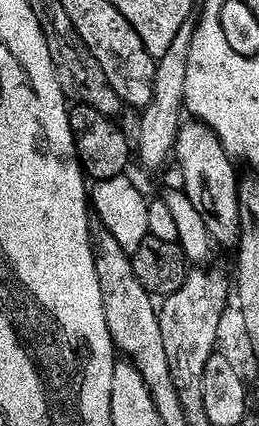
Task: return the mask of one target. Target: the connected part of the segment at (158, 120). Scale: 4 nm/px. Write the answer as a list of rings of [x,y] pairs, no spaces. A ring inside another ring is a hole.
[[[188,19],[181,23],[177,35],[173,37],[173,43],[169,43],[165,55],[161,55],[155,62],[155,75],[153,79],[153,95],[151,102],[142,106],[143,118],[139,121],[139,145],[137,141],[137,161],[147,169],[155,169],[166,157],[172,156],[175,148],[175,140],[179,134],[181,116],[185,106],[185,67],[189,63],[189,43],[193,39],[195,21]]]

